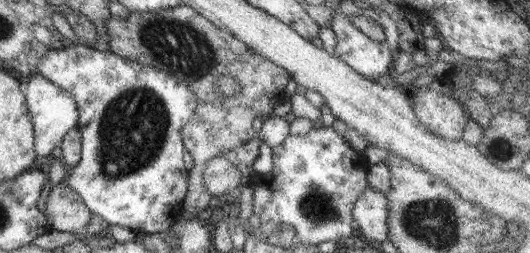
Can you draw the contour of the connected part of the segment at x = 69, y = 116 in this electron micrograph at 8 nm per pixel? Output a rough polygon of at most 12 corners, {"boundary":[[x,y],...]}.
{"boundary":[[40,74],[24,85],[39,157],[78,125],[71,93]]}

